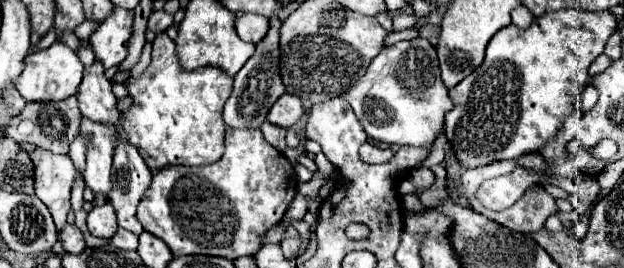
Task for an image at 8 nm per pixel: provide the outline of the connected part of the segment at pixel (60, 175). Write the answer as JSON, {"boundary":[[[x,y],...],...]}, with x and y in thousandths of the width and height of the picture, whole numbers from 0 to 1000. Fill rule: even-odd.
{"boundary":[[[64,552],[48,567],[48,597],[54,612],[54,716],[77,769],[93,866],[99,866],[112,791],[112,701],[122,664],[119,612],[109,582]]]}

